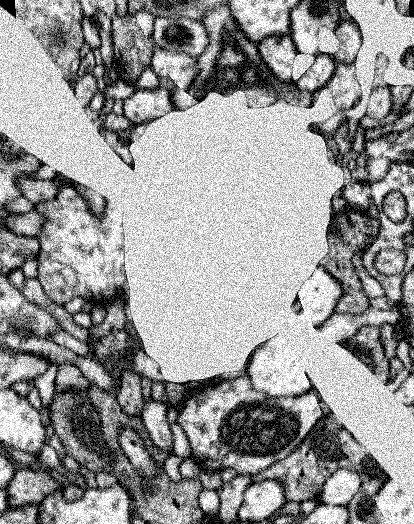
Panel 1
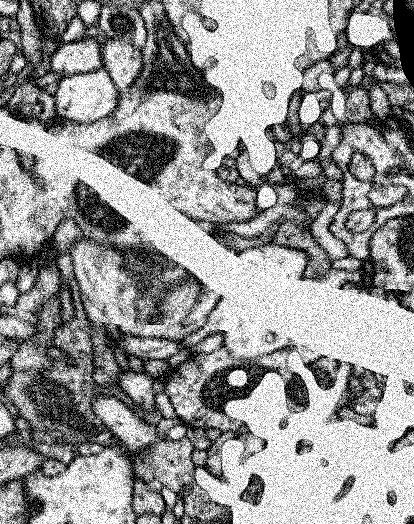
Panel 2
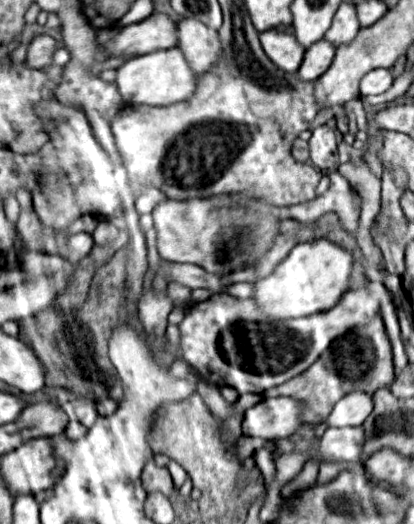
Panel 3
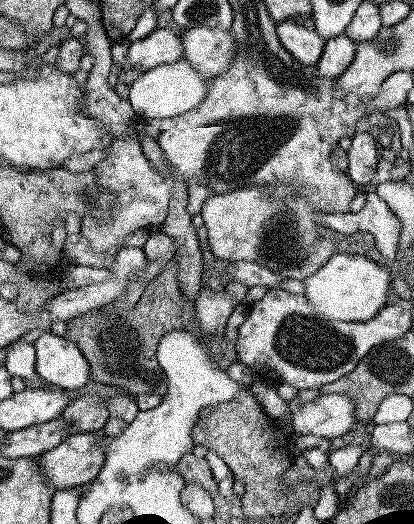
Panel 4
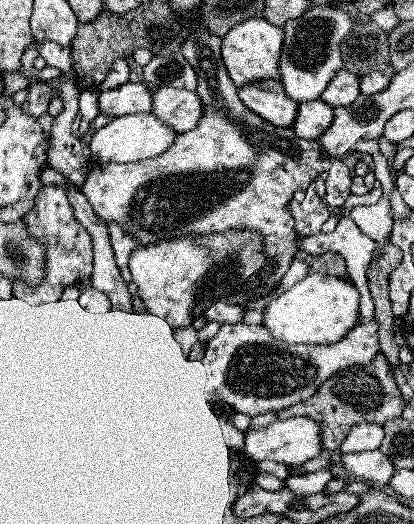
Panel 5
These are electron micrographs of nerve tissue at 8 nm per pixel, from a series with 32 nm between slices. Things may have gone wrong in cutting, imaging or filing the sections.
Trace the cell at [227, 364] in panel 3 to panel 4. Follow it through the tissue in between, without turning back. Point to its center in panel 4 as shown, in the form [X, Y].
[286, 339]

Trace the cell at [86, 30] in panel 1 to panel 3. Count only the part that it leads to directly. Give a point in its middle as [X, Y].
[51, 0]

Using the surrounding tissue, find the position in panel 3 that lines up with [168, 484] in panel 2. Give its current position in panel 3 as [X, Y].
[177, 458]

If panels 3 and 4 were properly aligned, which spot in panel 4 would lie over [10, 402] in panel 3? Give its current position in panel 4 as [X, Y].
[52, 400]

